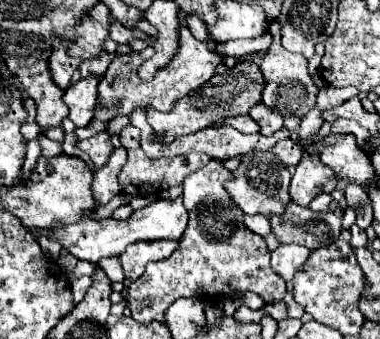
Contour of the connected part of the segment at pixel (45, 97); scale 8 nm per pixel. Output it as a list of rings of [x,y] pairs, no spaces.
[[[38,62],[34,66],[24,66],[16,70],[16,76],[20,84],[24,86],[26,94],[36,102],[38,106],[38,124],[42,130],[50,126],[60,126],[62,118],[68,116],[68,106],[64,104],[62,96],[64,90],[56,86],[52,80],[52,72],[46,62]]]

